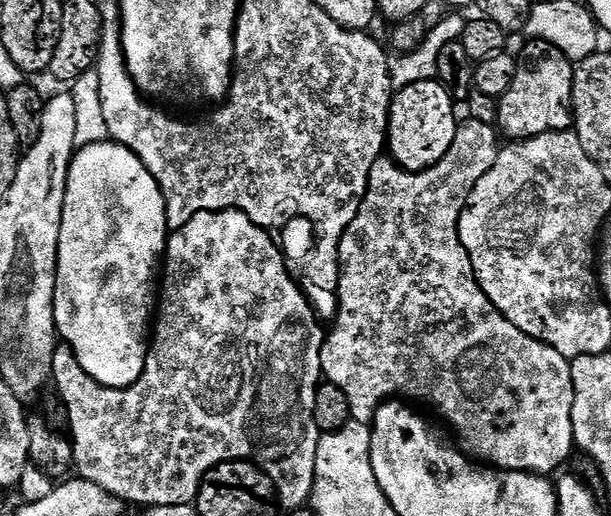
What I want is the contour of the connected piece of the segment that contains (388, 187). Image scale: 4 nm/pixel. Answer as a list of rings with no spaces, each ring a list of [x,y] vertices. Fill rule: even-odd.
[[[464,120],[456,127],[454,144],[450,152],[446,152],[444,159],[429,170],[415,172],[403,170],[390,156],[381,156],[374,164],[374,168],[370,168],[366,196],[358,208],[358,216],[354,216],[350,228],[346,228],[340,241],[338,305],[335,319],[331,323],[332,334],[330,330],[322,344],[320,372],[327,381],[333,382],[335,386],[342,388],[342,392],[346,392],[346,400],[350,400],[350,412],[354,422],[371,423],[378,407],[389,400],[421,398],[422,401],[429,402],[456,429],[457,436],[464,441],[463,449],[473,459],[498,470],[517,470],[523,474],[552,476],[552,473],[571,456],[572,450],[574,451],[572,441],[574,380],[571,361],[564,358],[562,352],[550,348],[550,344],[526,336],[526,332],[522,332],[502,312],[498,312],[498,308],[476,283],[476,273],[470,264],[470,256],[460,239],[460,217],[464,206],[468,203],[470,192],[474,192],[474,184],[478,184],[478,180],[482,180],[482,176],[486,176],[486,172],[494,168],[494,160],[498,160],[501,149],[502,142],[498,137],[496,126]]]

